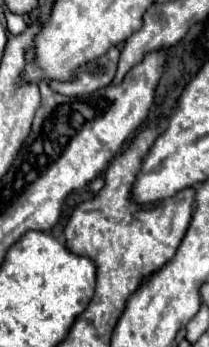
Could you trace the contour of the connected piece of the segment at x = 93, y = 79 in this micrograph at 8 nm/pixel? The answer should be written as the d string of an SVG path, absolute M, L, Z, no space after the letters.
M112 47L106 53L106 57L86 63L80 69L78 79L74 79L70 83L56 83L56 81L52 81L50 87L56 93L68 95L68 97L76 97L76 99L80 99L84 95L92 95L100 87L106 87L106 85L112 83L112 79L116 75L116 69L118 69L118 57L120 57L120 49Z

